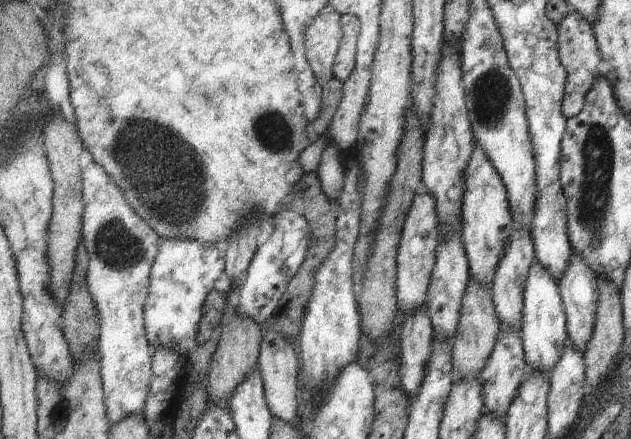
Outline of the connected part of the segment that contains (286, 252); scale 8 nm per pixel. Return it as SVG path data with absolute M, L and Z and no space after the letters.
M293 209L282 210L275 215L272 223L271 235L268 241L258 248L246 279L241 285L237 305L241 315L253 318L259 325L266 322L275 310L279 309L291 279L299 273L311 251L312 225L301 212Z

